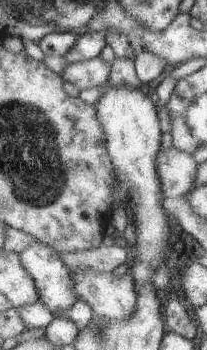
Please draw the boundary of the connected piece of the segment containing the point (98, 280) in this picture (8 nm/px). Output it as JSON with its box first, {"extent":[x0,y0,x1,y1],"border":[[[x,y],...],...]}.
{"extent":[71,269,135,321],"border":[[[79,269],[71,274],[75,299],[85,301],[91,313],[119,321],[127,319],[135,309],[133,277],[127,272],[121,277],[97,273],[93,269]]]}

